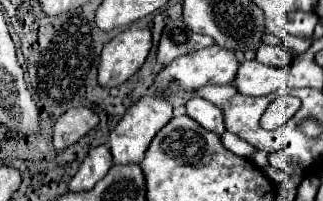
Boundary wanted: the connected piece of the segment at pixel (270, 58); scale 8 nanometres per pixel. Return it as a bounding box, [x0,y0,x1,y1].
[255,46,291,68]

